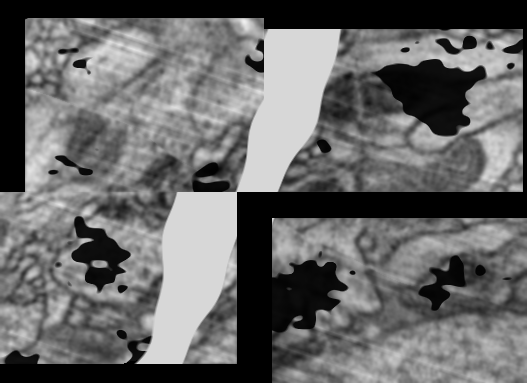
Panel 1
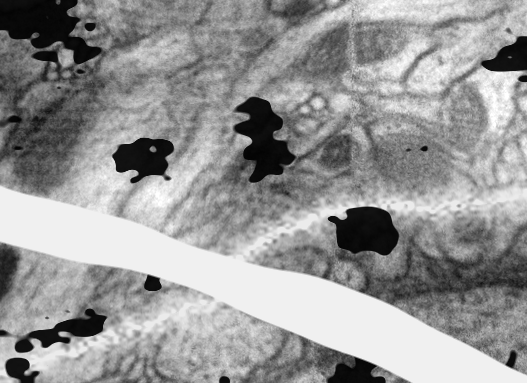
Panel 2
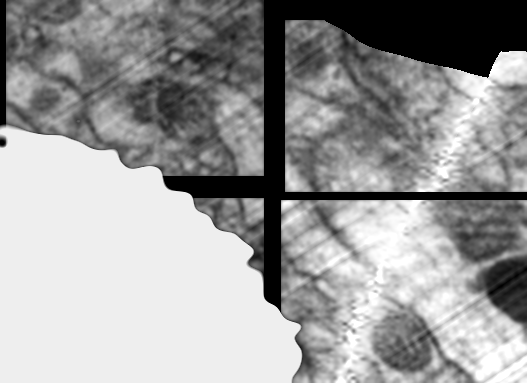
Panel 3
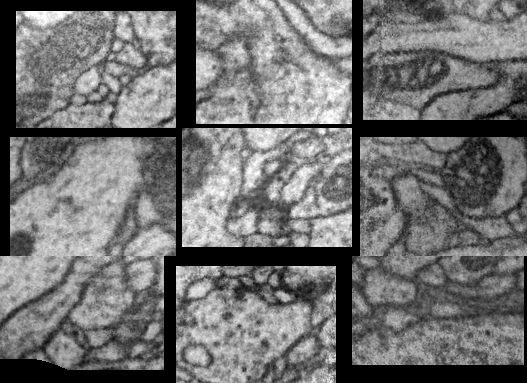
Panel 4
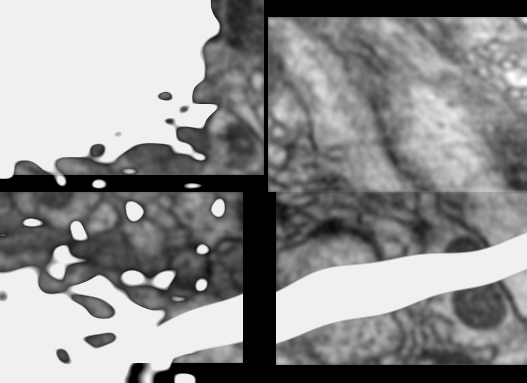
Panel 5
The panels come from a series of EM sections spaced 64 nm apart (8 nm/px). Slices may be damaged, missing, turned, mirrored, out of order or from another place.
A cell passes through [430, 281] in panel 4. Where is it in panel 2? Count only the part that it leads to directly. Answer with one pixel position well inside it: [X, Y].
[425, 241]

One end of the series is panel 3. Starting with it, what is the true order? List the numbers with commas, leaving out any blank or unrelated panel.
3, 5, 2, 1, 4

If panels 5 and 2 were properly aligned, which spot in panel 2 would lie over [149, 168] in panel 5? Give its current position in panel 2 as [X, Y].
[428, 188]

